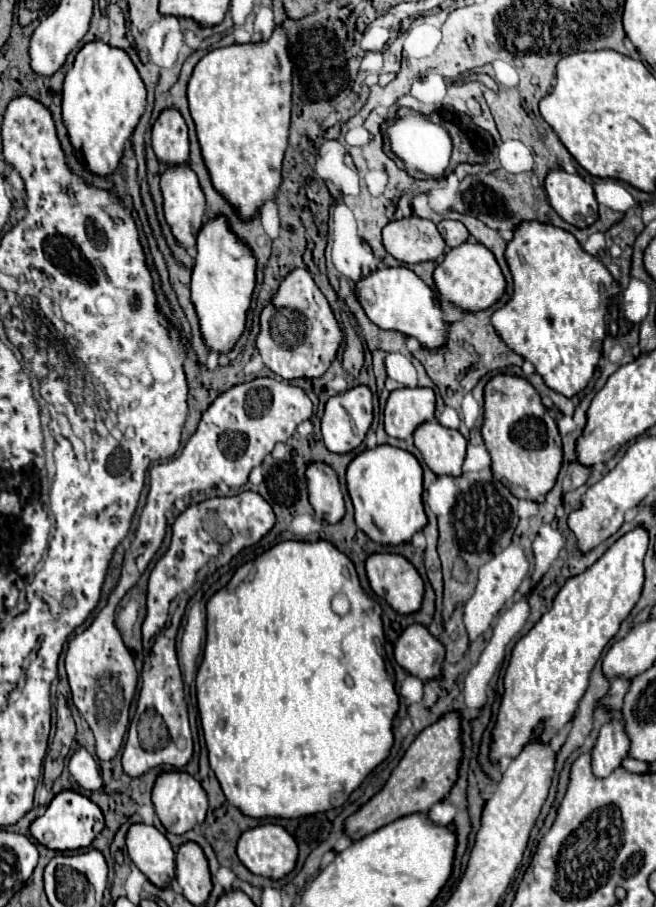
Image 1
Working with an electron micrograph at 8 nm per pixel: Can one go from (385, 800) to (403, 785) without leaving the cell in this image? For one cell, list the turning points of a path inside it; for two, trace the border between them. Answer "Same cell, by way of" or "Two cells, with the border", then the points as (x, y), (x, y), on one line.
Same cell, by way of (390, 789)

